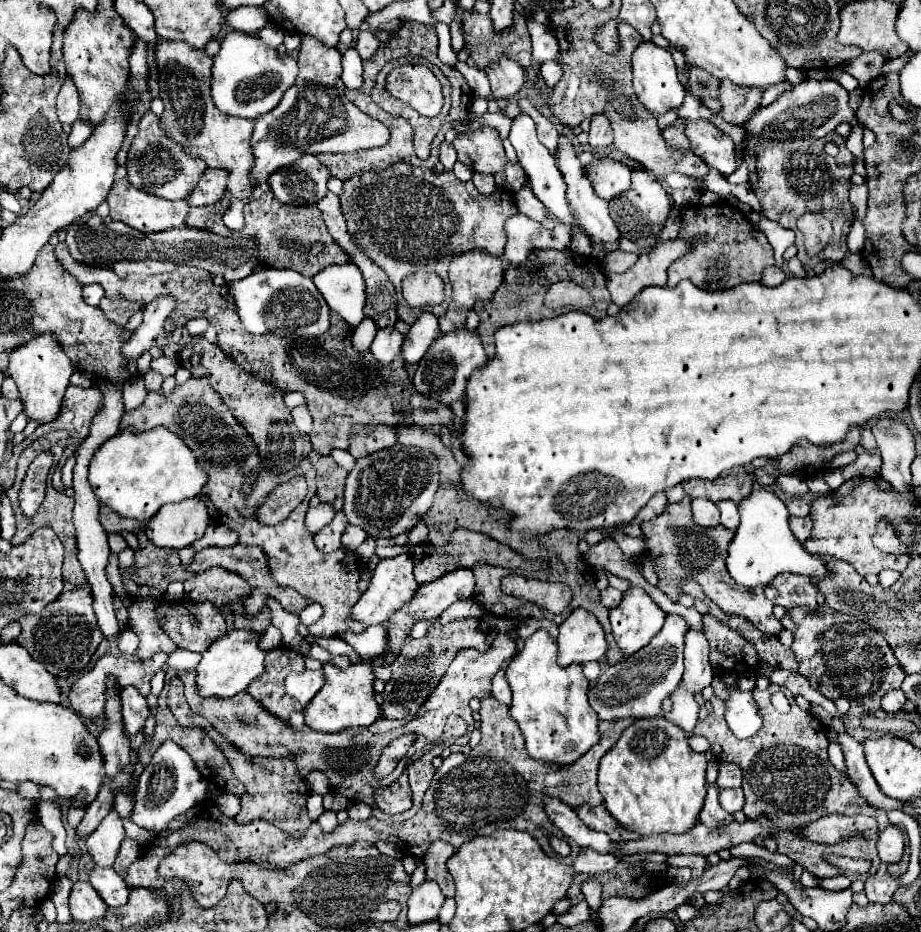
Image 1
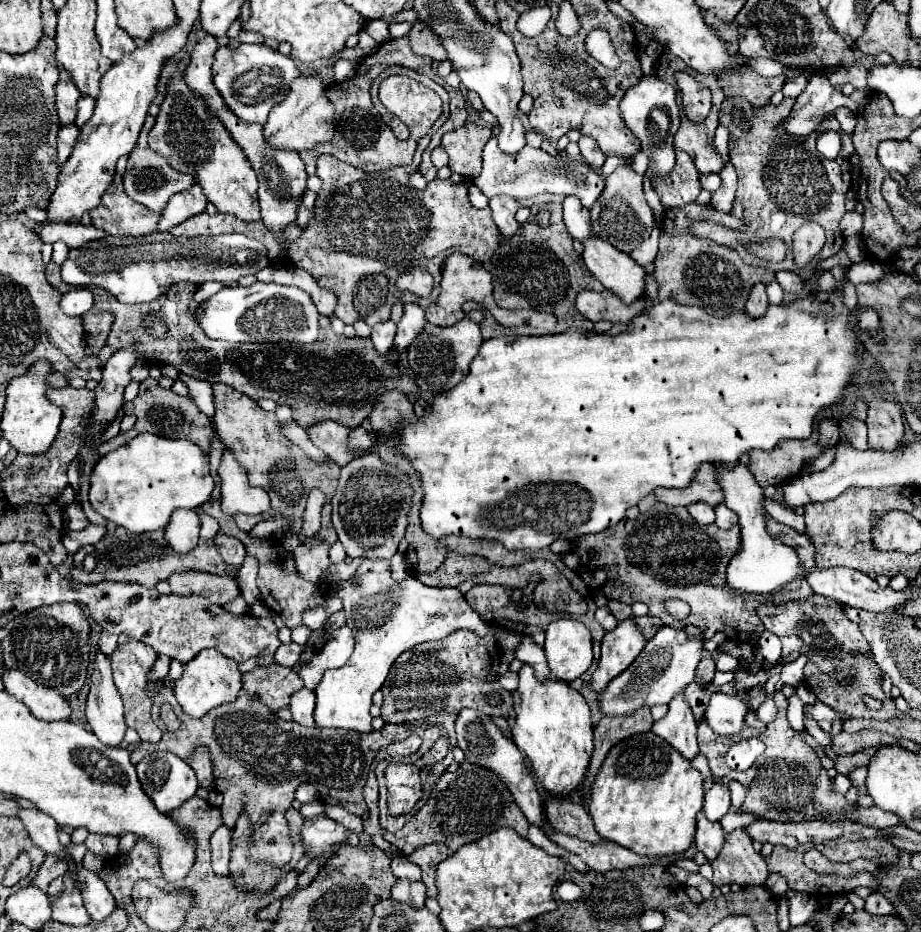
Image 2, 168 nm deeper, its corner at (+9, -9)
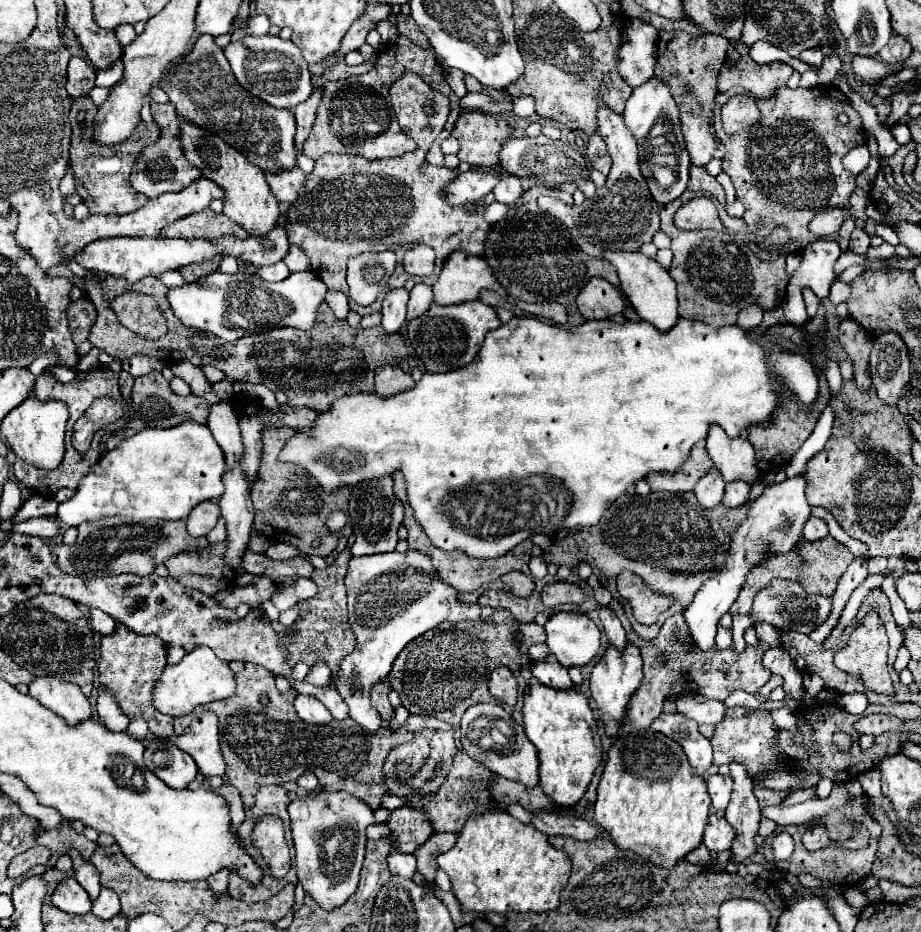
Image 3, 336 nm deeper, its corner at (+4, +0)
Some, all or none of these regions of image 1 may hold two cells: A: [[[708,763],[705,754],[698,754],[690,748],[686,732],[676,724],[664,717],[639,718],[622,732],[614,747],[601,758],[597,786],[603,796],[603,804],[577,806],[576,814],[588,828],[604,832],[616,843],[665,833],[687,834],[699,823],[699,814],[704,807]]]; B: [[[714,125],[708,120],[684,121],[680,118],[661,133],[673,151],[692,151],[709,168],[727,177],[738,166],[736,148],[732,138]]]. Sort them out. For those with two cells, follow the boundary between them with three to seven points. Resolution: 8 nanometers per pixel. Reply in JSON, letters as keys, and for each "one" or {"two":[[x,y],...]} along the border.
{"A":{"two":[[603,804],[605,809],[621,827],[634,831],[639,836]]},"B":{"two":[[684,121],[684,133],[689,139],[691,150]]}}

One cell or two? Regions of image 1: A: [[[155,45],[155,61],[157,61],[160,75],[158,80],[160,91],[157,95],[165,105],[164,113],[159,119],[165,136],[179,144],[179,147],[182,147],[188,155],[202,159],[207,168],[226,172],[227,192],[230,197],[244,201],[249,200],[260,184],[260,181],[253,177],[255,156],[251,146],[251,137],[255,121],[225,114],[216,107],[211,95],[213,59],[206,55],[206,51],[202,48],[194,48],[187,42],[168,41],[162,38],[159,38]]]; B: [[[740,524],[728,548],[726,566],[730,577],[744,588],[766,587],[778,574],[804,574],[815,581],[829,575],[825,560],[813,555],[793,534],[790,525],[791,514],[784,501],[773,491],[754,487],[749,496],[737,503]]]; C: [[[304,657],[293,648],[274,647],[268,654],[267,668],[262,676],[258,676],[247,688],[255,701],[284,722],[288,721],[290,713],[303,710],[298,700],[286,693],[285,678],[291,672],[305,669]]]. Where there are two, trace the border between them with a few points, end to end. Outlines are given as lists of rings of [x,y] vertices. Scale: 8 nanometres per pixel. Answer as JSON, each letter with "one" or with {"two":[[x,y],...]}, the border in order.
{"A":"one","B":"one","C":"one"}

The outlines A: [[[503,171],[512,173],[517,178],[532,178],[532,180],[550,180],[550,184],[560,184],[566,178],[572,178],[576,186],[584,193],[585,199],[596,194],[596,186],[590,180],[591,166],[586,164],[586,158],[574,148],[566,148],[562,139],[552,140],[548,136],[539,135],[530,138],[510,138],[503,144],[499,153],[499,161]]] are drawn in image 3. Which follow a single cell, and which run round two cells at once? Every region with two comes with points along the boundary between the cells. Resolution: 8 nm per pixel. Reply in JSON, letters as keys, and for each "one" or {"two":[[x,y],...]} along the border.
{"A":"one"}

